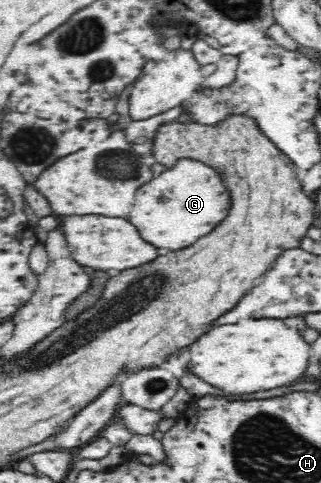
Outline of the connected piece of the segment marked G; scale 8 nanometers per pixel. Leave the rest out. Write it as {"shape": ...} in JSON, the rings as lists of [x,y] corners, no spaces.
{"shape":[[[181,157],[136,191],[130,221],[152,245],[182,249],[208,235],[228,217],[232,205],[230,193],[233,191],[228,191],[224,174],[218,168],[196,158]]]}

